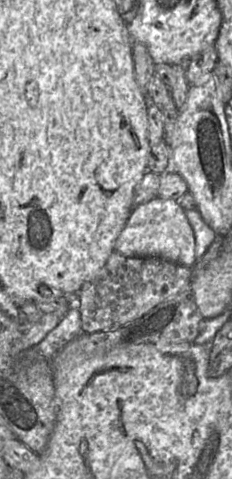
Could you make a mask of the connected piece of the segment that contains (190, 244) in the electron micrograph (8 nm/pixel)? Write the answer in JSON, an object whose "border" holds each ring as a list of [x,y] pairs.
{"border":[[[155,197],[147,203],[135,206],[129,215],[124,228],[115,240],[114,252],[127,257],[159,257],[168,261],[179,263],[191,269],[193,269],[196,264],[195,237],[193,229],[189,224],[185,212],[179,202],[173,199]]]}

